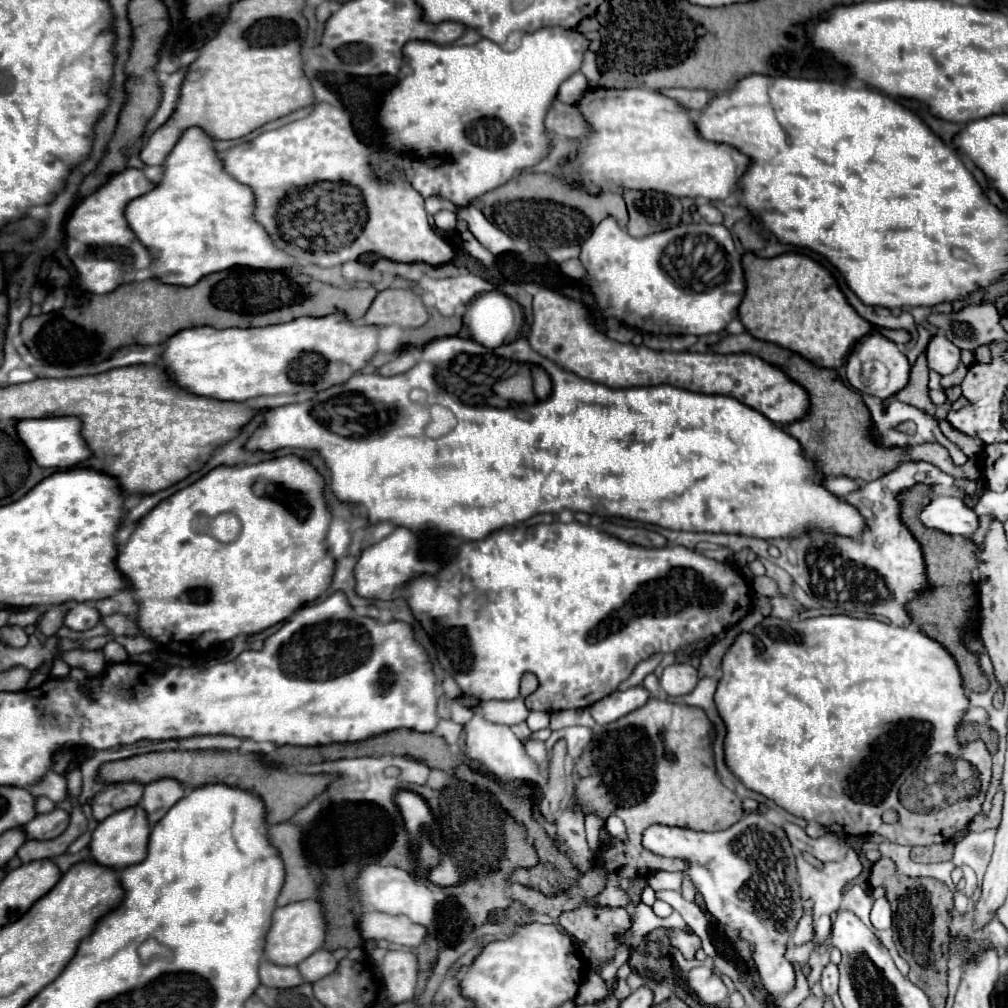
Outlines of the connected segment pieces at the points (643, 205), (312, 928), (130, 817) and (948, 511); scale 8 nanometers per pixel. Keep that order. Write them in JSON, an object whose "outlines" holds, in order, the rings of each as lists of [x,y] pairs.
{"outlines":[[[[624,190],[624,200],[630,214],[628,234],[634,238],[650,236],[682,222],[682,204],[674,196],[654,190]]],[[[304,900],[274,910],[272,924],[266,936],[264,954],[268,956],[270,962],[278,966],[296,966],[312,952],[322,948],[322,944],[324,944],[324,918],[322,918],[320,904],[316,900]]],[[[140,806],[126,808],[122,812],[116,812],[114,816],[108,816],[102,820],[96,830],[92,832],[90,840],[90,860],[108,866],[108,868],[126,868],[132,864],[138,864],[146,858],[146,840],[150,836],[150,826],[146,824],[146,814],[142,812]]],[[[948,496],[930,498],[928,504],[920,506],[918,518],[926,528],[962,536],[972,532],[978,524],[978,516],[970,508],[966,508],[960,498],[948,498]]]]}

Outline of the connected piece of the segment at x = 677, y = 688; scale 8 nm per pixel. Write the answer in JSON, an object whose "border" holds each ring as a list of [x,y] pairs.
{"border":[[[672,664],[666,666],[660,676],[660,688],[668,696],[682,696],[694,688],[698,682],[698,672],[690,664]]]}

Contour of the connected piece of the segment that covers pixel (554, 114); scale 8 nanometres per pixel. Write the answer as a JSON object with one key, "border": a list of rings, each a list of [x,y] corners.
{"border":[[[558,100],[552,102],[544,124],[546,124],[548,134],[558,134],[558,136],[576,138],[576,140],[586,136],[586,124],[584,124],[580,112],[574,106],[562,104]]]}

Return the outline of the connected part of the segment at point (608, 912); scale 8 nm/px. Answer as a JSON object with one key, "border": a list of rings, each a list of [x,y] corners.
{"border":[[[582,904],[570,912],[562,912],[560,918],[556,918],[556,922],[564,926],[572,936],[576,936],[590,950],[590,962],[594,966],[614,958],[616,948],[624,942],[624,936],[632,926],[632,918],[626,908],[608,908],[608,906],[594,906],[594,904]]]}

